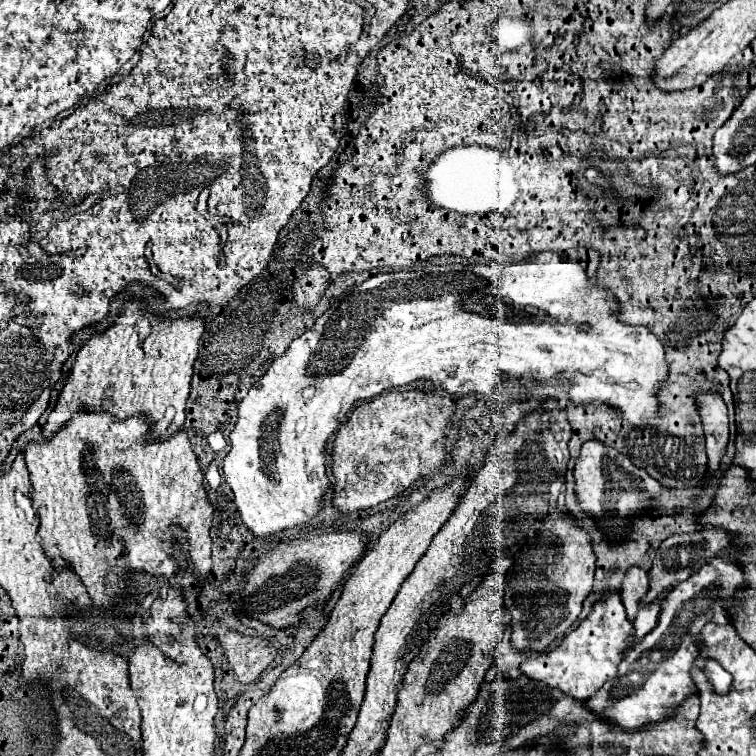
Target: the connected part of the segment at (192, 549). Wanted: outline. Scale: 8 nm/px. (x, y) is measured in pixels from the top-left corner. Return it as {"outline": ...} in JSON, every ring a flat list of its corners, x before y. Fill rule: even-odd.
{"outline":[[81,409,51,439,31,441,25,447,25,461,27,461,27,469,29,469,29,477,31,477,31,501,33,501,33,507,37,509,37,513,39,513,41,545,43,545,43,549,47,551,47,555,53,559,53,563,57,567,61,567,65,563,73,567,73,571,77,573,77,577,83,581,83,585,87,587,87,591,91,595,91,598,89,596,88,600,92,601,91,599,93,599,93,603,99,609,105,609,111,601,115,601,123,593,123,579,125,579,127,571,145,569,151,575,163,575,166,578,171,577,175,573,177,563,163,549,163,545,161,545,161,541,157,537,159,531,163,531,171,523,179,523,187,531,187,541,189,541,187,555,191,557,191,561,195,565,195,575,203,577,203,575,207,575,211,571,211,539,209,539,209,529,211,529,211,521,213,521,213,511,215,509,213,509,213,505,207,499,207,491,205,491,205,485,203,485,205,475,203,475,201,467,199,467,199,459,197,459,197,455,191,449,191,443,189,443,189,437,187,437,185,429,179,429,169,439,153,441,153,439,147,439,147,435,151,433,151,425,153,425,153,421,149,421,149,417,143,415,143,413,137,413,133,417,127,417,127,419,119,421,117,417,113,417,107,411,87,411,87,409]]}

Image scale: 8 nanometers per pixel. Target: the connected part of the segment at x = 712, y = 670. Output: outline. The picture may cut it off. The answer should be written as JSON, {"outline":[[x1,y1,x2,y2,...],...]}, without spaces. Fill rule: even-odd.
{"outline":[[707,659,705,675,707,675,707,681,709,681,709,685,713,687,713,691,715,691,717,695,725,695,725,693,731,691,731,683,733,683,731,673,725,671,725,669,719,665,719,661]]}

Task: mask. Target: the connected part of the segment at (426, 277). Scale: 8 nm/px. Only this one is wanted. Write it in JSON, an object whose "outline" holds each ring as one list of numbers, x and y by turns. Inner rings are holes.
{"outline":[[539,253,531,255,523,263,515,265,501,265,501,263,489,263,489,265,441,265,441,267,427,267,417,271,393,271,393,273,379,273,369,279,365,279,359,287,355,287,349,295,345,295,339,301,333,301,331,307,313,323,309,331,305,331,301,337,291,341,289,349,273,361,273,365,267,369,265,375,259,377,259,381,249,389,249,393,239,403,239,419,235,429,231,431,231,451,227,453,223,461,223,475,225,481,231,485,235,493,235,505,241,513,241,519,245,527,255,537,271,537,279,531,285,531,289,527,307,525,311,523,317,513,323,509,323,497,329,489,329,477,327,477,327,439,335,435,335,431,341,427,343,417,351,411,351,407,357,401,363,401,365,397,375,397,383,393,383,389,393,387,405,387,417,379,431,379,435,385,443,387,449,393,493,393,499,389,499,377,503,375,503,381,511,383,517,381,517,389,503,387,503,393,511,399,525,401,531,397,531,391,523,387,523,381,535,381,535,383,569,383,567,397,573,405,589,405,589,403,603,403,611,407,619,417,625,421,639,425,643,421,651,421,661,413,661,403,657,399,659,391,667,385,669,379,669,365,665,361,665,347,659,341,659,337,645,325,627,325,619,319,619,307,621,301,615,297,615,293,599,283,593,283,585,269,571,261,561,261,557,253]]}

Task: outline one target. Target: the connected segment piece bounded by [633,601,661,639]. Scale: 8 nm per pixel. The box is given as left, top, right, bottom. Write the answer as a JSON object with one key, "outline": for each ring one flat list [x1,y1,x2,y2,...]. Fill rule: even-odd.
{"outline":[[655,601,651,609,645,609,643,613,639,613,639,617,633,621,633,625,637,629,637,639,643,639,653,629,653,625,657,623,659,611,661,611,661,605,659,605,659,601]]}

